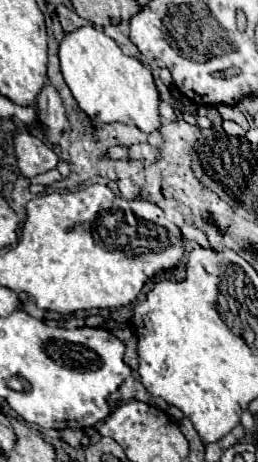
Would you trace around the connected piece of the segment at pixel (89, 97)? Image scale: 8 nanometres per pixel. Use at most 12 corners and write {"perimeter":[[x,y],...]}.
{"perimeter":[[95,26],[67,34],[61,72],[93,122],[161,128],[159,90]]}

